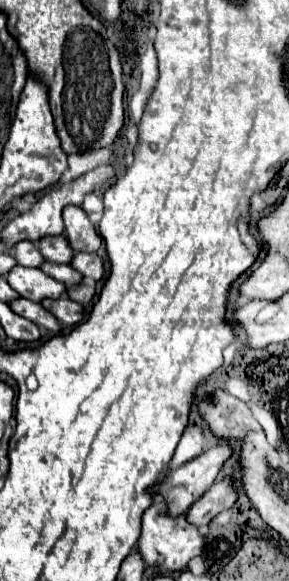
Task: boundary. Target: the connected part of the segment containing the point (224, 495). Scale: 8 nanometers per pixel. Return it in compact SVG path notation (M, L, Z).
M223 478L223 480L217 480L187 512L185 512L185 518L189 524L193 526L199 526L199 528L205 528L211 518L219 512L223 512L225 508L231 508L237 500L237 492L233 488L233 478Z

